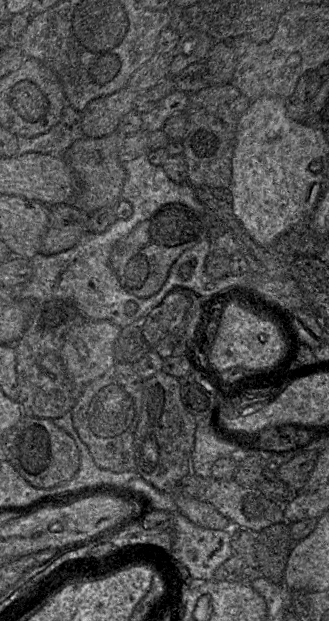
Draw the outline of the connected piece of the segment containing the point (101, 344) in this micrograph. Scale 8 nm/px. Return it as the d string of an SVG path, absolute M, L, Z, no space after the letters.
M85 320L80 325L71 328L66 333L61 348L61 359L68 377L76 384L87 385L112 368L116 363L115 342L121 329L107 320Z

